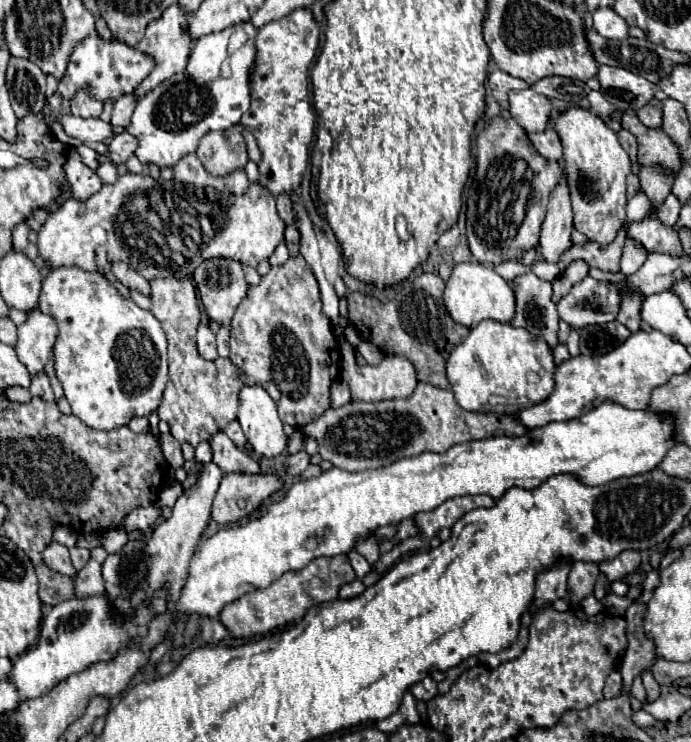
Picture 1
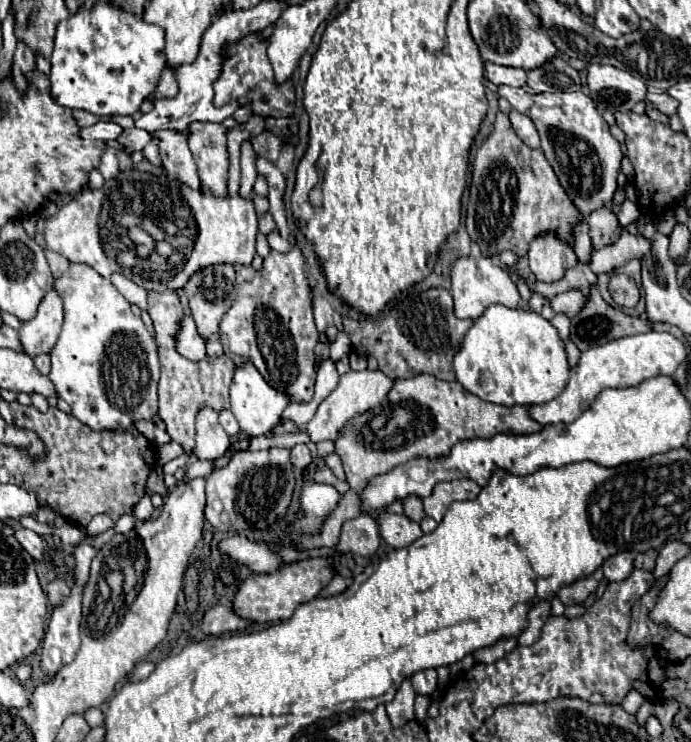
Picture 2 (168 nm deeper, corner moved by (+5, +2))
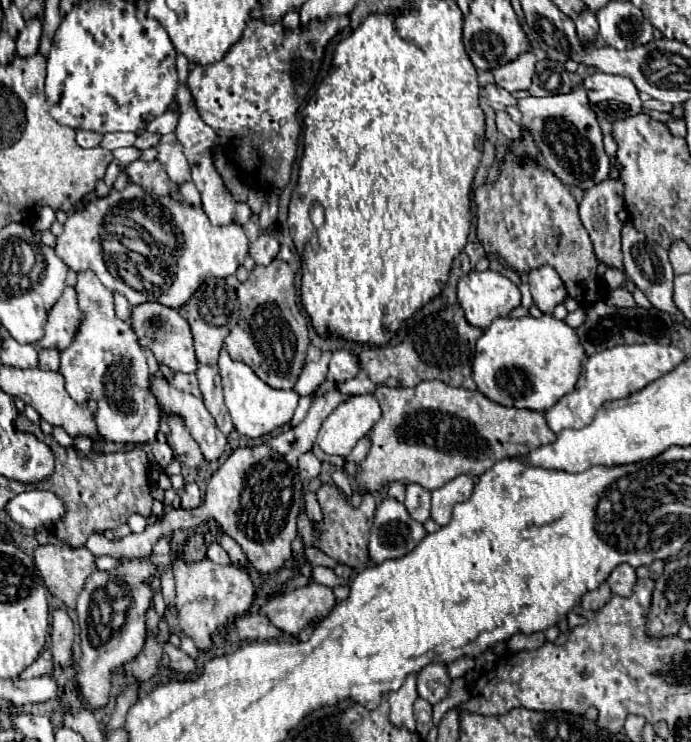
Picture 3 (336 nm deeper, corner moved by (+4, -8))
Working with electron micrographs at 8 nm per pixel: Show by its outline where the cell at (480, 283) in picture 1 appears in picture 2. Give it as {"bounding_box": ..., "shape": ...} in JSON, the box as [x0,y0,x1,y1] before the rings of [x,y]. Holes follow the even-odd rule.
{"bounding_box":[451,258,519,320],"shape":[[[459,258],[451,270],[451,296],[455,302],[455,316],[457,318],[471,318],[477,320],[483,310],[491,304],[503,304],[507,308],[519,306],[519,292],[513,284],[509,272],[495,266],[491,258]]]}

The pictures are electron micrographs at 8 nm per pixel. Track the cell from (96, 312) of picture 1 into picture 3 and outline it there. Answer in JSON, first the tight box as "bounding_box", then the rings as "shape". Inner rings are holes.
{"bounding_box":[60,270,160,444],"shape":[[[90,270],[78,274],[76,282],[78,292],[78,304],[84,310],[84,320],[78,328],[78,334],[74,342],[62,352],[60,362],[60,374],[66,378],[66,390],[76,402],[84,402],[88,398],[94,398],[98,404],[96,410],[96,426],[104,440],[118,442],[118,444],[144,444],[152,442],[158,432],[160,422],[160,408],[156,406],[156,400],[150,392],[150,370],[146,364],[146,356],[142,348],[138,346],[136,334],[132,332],[128,322],[122,322],[114,316],[114,304],[112,304],[112,292],[98,280],[98,276]]]}

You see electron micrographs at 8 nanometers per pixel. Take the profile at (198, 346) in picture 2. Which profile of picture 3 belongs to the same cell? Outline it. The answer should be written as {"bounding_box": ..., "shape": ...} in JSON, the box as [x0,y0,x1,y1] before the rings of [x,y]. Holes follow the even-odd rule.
{"bounding_box":[130,302,198,372],"shape":[[[144,302],[132,308],[130,324],[132,330],[136,332],[140,348],[142,350],[150,348],[160,364],[168,366],[172,372],[196,372],[198,360],[192,346],[192,332],[188,322],[178,314],[178,310],[162,306],[158,302]]]}

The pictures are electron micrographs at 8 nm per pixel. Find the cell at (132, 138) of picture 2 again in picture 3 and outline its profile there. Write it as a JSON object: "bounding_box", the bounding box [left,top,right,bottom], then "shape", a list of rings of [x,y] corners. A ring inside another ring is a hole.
{"bounding_box":[136,132,160,150],"shape":[[[142,132],[140,136],[138,136],[138,140],[136,140],[136,148],[140,148],[140,150],[146,150],[146,148],[150,148],[150,146],[156,146],[160,142],[160,134],[152,134],[152,132]]]}

